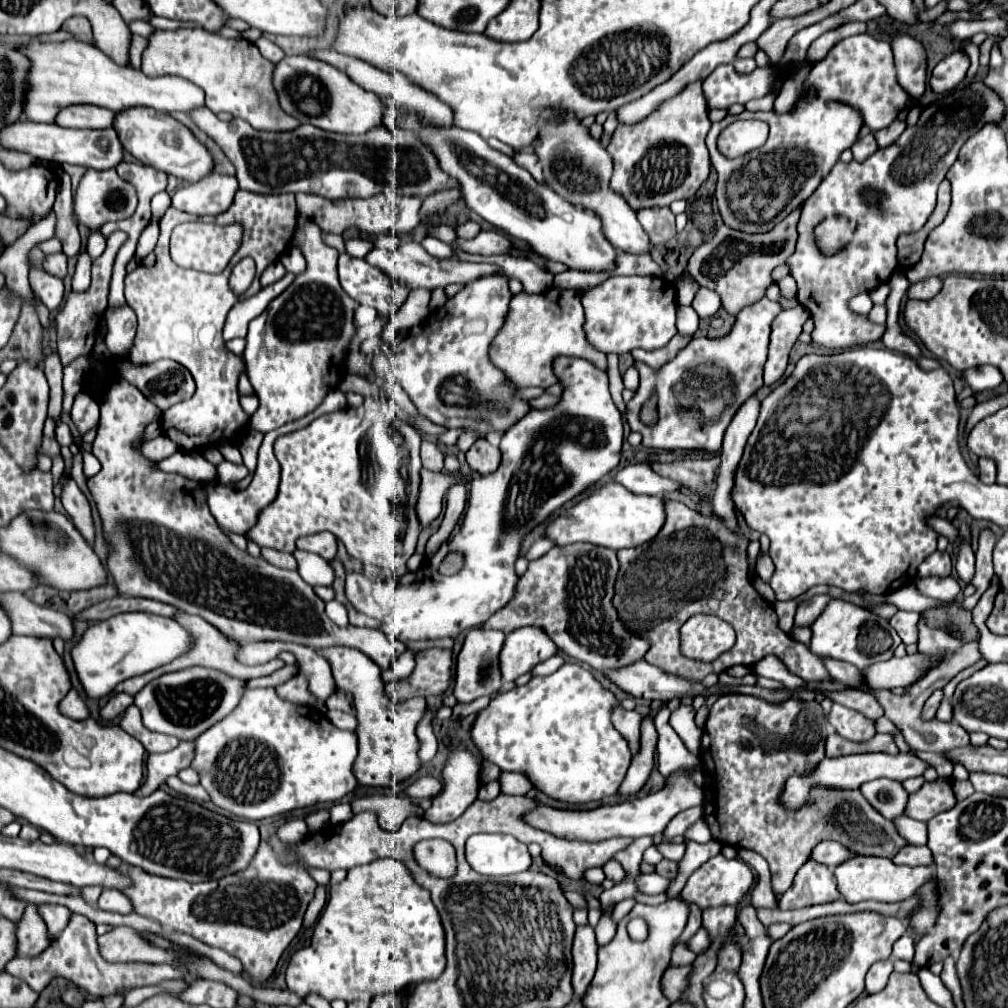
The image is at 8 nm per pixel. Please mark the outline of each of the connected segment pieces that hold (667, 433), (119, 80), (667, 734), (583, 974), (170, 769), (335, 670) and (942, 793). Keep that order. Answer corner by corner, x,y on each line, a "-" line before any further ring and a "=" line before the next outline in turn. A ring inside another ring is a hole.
770,299
756,301
744,307
724,337
694,337
672,361
660,371
650,369
646,363
636,361
640,373
640,387
634,399
626,403
626,421
632,431
642,435
642,445
650,449
702,449
718,453
722,437
740,405
746,403
763,385
763,369
768,355
770,323
782,307
-
650,393
658,393
658,423
648,427
640,421
638,413
-
712,405
718,405
712,409
=
68,39
62,43
24,43
16,49
30,61
30,69
26,75
26,95
22,105
24,117
30,121
52,123
58,109
76,103
106,107
114,113
136,105
154,107
164,113
190,113
190,109
204,105
204,93
198,85
178,77
150,79
138,69
116,65
96,45
80,43
76,39
=
662,707
654,717
658,735
660,735
658,739
658,771
660,773
674,773
678,769
690,769
696,765
696,755
692,755
686,749
684,741
670,727
668,717
670,717
668,707
=
590,925
578,927
574,945
572,945
572,959
574,959
574,969
572,969
572,989
574,997
582,999
586,995
586,989
594,977
596,971
596,935
=
180,741
180,745
168,753
162,755
148,755
146,759
146,781
140,785
138,791
134,791
134,795
138,797
146,797
152,791
156,791
166,777
170,775
178,775
180,769
190,767
192,759
194,759
194,741
=
328,647
320,649
322,657
330,663
336,689
352,695
354,715
358,719
358,757
354,761
354,777
358,785
366,787
390,787
400,785
410,779
420,767
420,741
416,737
416,727
426,711
426,701
404,701
394,705
386,693
382,693
382,669
370,661
364,653
352,647
=
938,779
934,783
924,783
920,791
910,795
910,801
906,805
906,815
918,821
930,821
942,811
948,811
956,805
952,787
948,785
948,779

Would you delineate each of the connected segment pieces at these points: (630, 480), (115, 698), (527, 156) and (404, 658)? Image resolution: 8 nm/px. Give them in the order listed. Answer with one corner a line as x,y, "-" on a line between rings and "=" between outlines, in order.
638,463
638,465
628,465
620,469
614,475
614,481
626,487
634,495
656,495
662,497
664,493
672,493
676,489
682,489
676,481
666,481
664,477
658,477
650,465
=
116,693
116,695
112,695
110,697
110,701
100,709
100,721
104,721
104,723
110,723
110,721
114,721
128,705
132,705
134,703
134,697
132,695
122,695
122,693
=
518,151
518,153
512,155
512,159
514,159
516,165
524,167
526,171
530,171
530,175
532,175
536,181
542,181
542,171
538,169
538,161
532,157
530,151
=
404,651
392,663
392,671
394,671
396,679
406,679
406,675
410,675
412,669
414,669
414,653
412,651

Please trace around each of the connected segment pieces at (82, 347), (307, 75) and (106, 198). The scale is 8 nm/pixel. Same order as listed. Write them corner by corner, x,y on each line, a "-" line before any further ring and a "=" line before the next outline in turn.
114,231
108,237
106,251
98,259
94,259
94,263
92,263
92,283
90,283
90,287
86,291
82,291
82,293
70,291
66,295
66,299
64,299
64,305
60,307
56,317
52,319
54,329
56,329
56,337
58,337
58,353
60,353
62,365
68,365
76,357
88,355
92,351
92,345
94,345
94,339
96,339
98,321
102,319
102,313
108,307
108,291
110,291
112,265
114,265
114,259
116,259
116,253
118,253
120,245
126,243
126,239
128,239
128,233
124,233
124,231
=
302,55
284,57
274,67
272,83
278,93
280,107
300,123
310,123
334,133
366,133
372,127
382,125
382,99
370,91
364,91
350,81
348,75
328,63
=
88,169
84,177
78,183
78,189
74,193
74,215
80,223
84,223
88,229
100,229
108,221
120,221
128,219
136,209
136,193
130,183
122,181
116,173
116,169

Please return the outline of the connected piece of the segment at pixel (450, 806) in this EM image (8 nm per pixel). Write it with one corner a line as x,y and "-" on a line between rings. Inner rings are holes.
452,749
442,775
444,775
444,789
434,797
432,807
424,813
424,817
434,823
454,821
476,801
478,789
482,785
480,783
480,757
478,757
478,753
470,753
466,749

